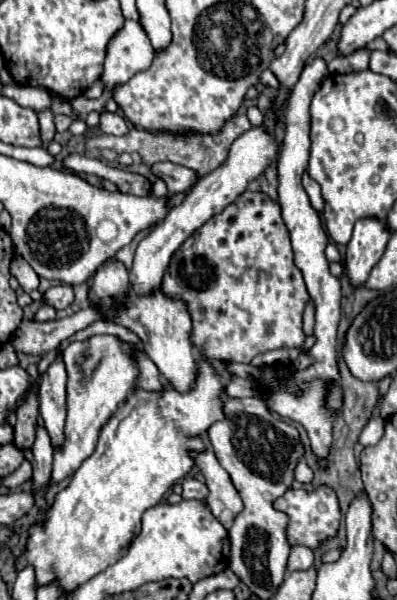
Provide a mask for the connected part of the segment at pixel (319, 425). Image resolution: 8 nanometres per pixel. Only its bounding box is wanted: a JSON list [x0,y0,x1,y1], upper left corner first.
[266,57,342,459]

